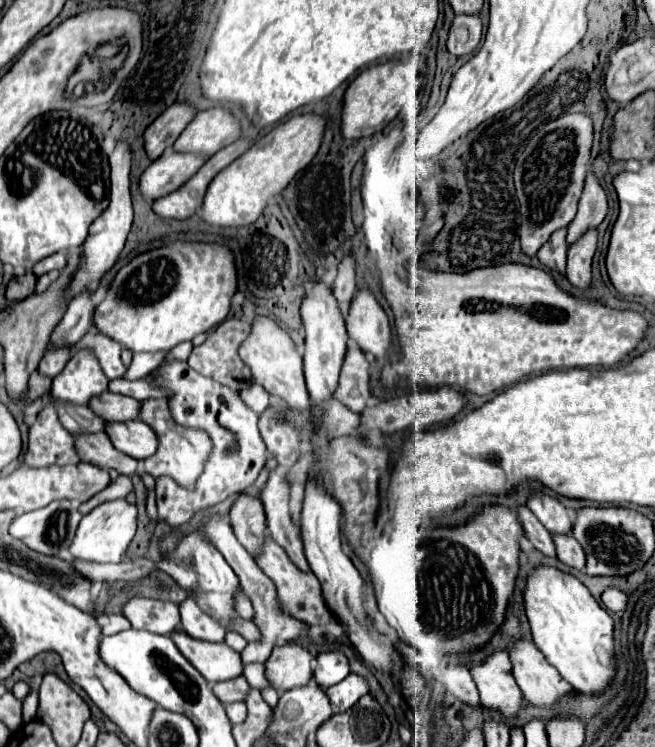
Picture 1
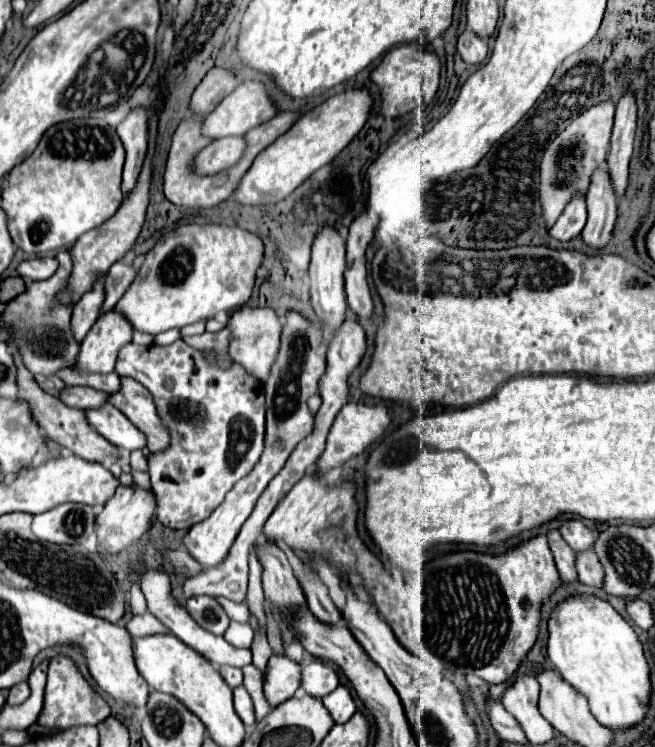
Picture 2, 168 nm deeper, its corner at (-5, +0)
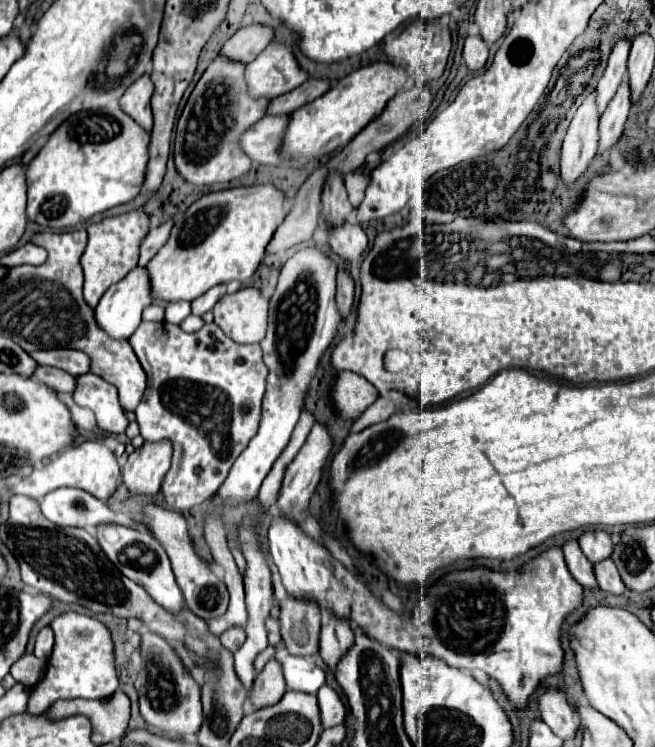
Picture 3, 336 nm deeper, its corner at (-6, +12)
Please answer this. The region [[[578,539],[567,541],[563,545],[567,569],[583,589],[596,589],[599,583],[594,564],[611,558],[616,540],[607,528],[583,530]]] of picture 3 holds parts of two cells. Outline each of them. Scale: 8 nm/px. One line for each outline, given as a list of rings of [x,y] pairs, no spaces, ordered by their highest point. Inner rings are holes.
[[[607,528],[583,530],[581,537],[578,539],[583,555],[593,565],[611,558],[616,542]]]
[[[567,541],[563,545],[563,555],[571,576],[583,589],[596,589],[599,586],[594,565],[583,555],[578,541]]]

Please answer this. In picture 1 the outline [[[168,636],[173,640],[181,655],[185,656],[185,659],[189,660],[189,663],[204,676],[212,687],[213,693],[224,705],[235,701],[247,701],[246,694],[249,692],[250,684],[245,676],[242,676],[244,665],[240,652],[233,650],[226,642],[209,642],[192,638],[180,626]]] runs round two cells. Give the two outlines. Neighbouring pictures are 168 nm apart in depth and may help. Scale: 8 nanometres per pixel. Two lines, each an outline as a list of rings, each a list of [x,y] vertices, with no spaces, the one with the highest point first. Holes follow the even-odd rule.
[[[180,626],[168,636],[181,655],[204,676],[210,686],[215,682],[242,676],[244,665],[241,654],[226,642],[209,642],[192,638]]]
[[[236,676],[230,680],[215,682],[211,687],[217,698],[224,705],[228,705],[235,701],[247,701],[246,694],[249,692],[250,684],[248,684],[245,676]]]

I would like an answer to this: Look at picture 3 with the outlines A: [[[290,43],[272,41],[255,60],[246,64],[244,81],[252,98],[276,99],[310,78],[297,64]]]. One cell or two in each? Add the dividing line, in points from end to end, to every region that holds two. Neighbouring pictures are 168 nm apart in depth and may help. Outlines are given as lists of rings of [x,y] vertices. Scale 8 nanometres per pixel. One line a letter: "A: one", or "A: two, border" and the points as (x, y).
A: one

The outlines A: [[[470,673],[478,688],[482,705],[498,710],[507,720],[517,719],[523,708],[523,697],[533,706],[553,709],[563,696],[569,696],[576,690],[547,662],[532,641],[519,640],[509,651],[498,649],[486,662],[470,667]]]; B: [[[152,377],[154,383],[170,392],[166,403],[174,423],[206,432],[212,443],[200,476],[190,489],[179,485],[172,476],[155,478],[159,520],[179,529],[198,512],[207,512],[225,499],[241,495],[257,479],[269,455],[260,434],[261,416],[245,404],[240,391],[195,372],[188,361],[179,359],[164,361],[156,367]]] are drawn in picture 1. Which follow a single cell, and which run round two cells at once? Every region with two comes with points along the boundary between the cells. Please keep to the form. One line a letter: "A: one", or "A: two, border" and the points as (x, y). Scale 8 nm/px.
A: two, border (508, 651), (512, 675), (523, 696)
B: one

